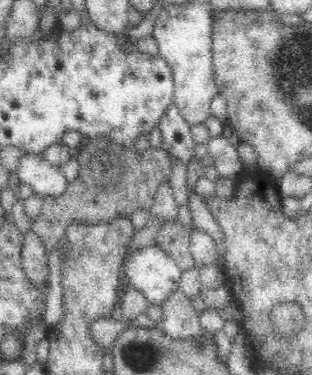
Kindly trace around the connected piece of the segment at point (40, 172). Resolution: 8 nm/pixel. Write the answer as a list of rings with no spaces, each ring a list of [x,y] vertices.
[[[24,156],[16,170],[16,183],[25,183],[42,199],[61,197],[68,182],[60,168],[54,168],[43,158]]]

